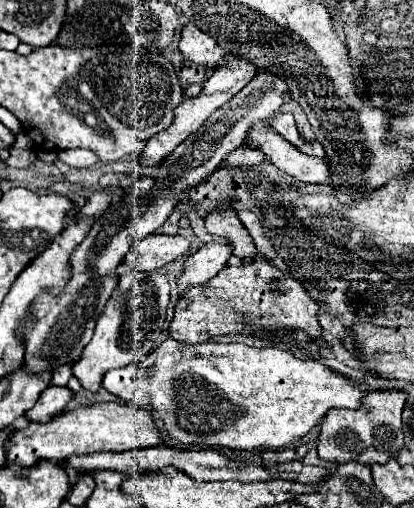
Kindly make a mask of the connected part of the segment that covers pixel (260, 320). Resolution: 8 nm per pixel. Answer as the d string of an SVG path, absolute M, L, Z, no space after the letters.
M263 256L239 268L225 266L207 284L187 290L187 294L177 300L175 318L169 326L171 338L181 344L201 344L215 336L235 334L273 336L279 334L277 330L303 330L313 342L321 344L321 348L329 348L317 320L317 302L297 280L271 266Z

